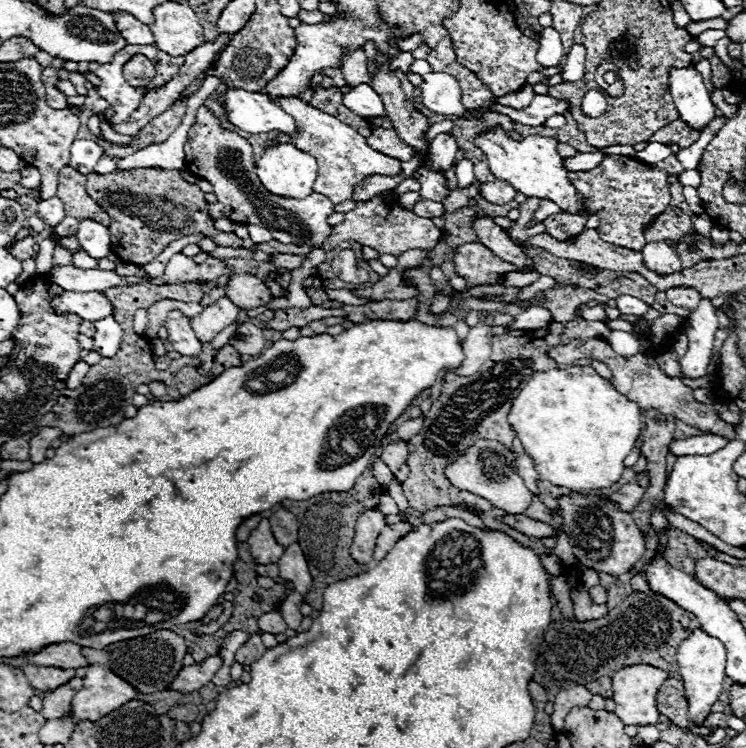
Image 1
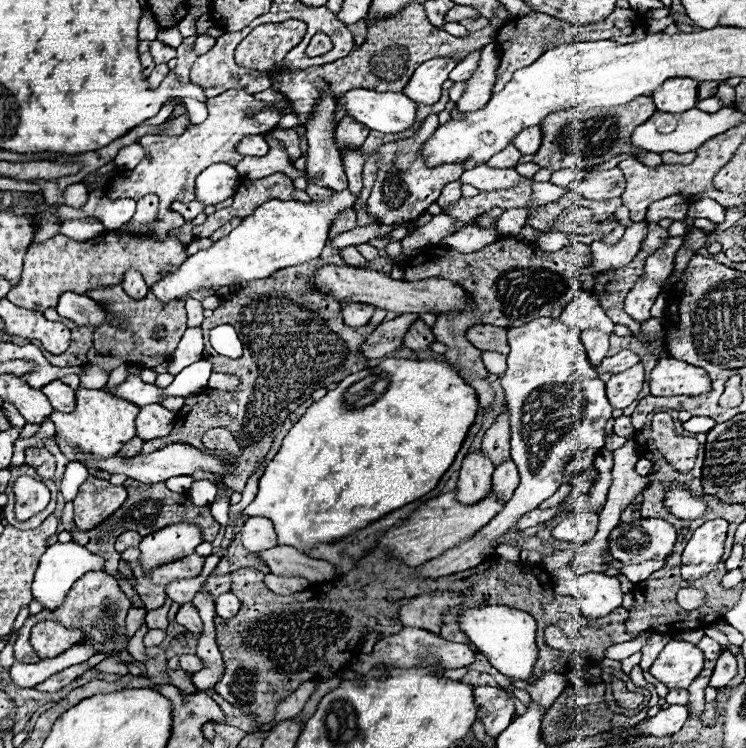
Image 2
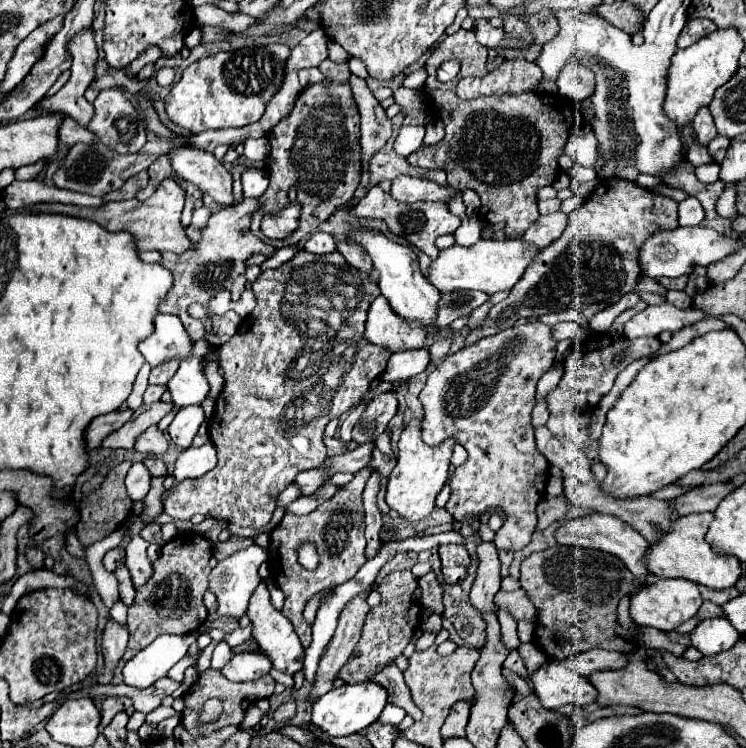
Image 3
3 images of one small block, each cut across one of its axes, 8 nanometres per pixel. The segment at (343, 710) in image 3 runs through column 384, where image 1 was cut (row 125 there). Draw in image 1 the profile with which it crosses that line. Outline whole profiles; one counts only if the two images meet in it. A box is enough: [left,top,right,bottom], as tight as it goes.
[670,66,716,130]

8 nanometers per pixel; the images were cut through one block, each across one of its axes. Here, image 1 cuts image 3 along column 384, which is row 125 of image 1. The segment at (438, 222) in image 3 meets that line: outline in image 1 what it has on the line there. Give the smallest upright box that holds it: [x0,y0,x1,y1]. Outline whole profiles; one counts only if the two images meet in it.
[184,106,334,246]

